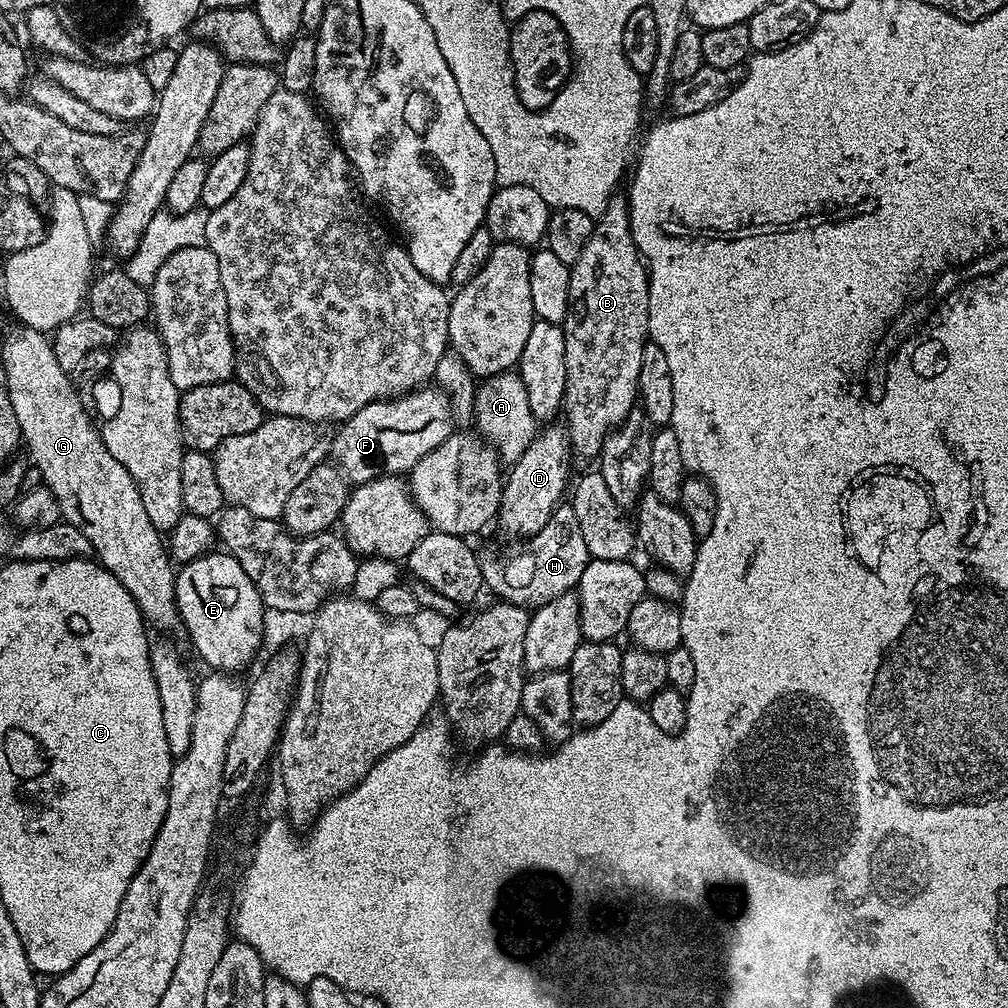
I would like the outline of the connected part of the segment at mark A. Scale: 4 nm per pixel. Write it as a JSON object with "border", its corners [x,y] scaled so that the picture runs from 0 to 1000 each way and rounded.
{"border":[[[512,367],[483,374],[472,386],[469,410],[471,428],[492,445],[493,452],[500,458],[511,458],[518,454],[534,431],[534,418],[522,396],[522,383],[518,383],[518,375]]]}

